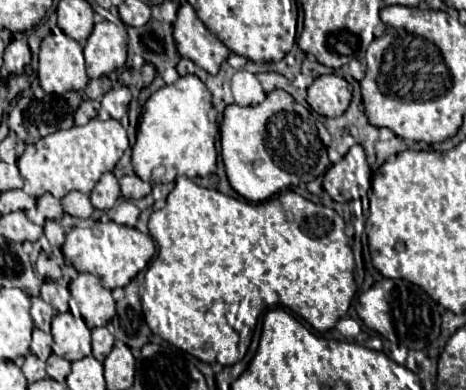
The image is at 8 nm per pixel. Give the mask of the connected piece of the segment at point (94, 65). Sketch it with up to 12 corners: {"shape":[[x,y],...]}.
{"shape":[[96,23],[84,45],[90,79],[120,69],[126,31]]}

